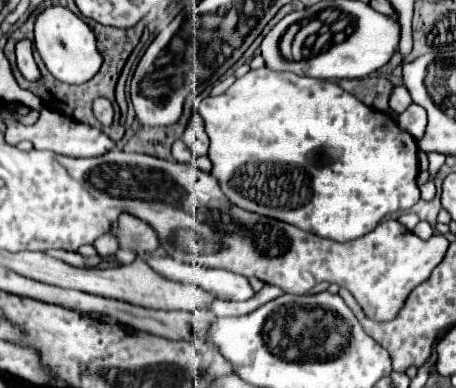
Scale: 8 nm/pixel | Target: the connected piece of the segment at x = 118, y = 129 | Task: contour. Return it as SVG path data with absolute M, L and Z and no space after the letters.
M113 121L109 127L103 125L103 133L109 135L109 137L117 143L117 141L121 141L121 137L123 137L123 133L125 133L125 127L123 127L119 121Z

